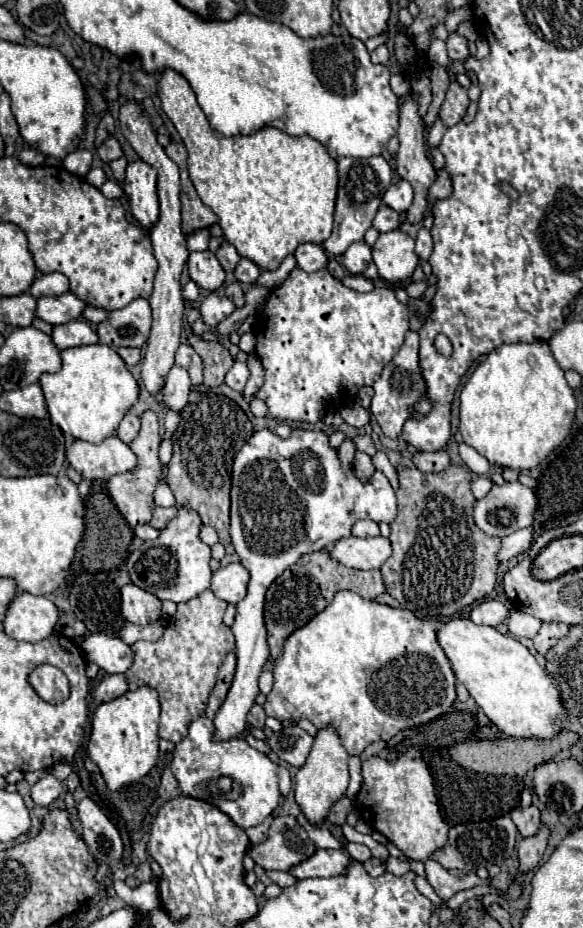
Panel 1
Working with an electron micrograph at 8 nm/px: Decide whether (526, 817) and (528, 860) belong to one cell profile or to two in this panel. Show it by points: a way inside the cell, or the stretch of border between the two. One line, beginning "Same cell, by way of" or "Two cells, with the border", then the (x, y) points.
Two cells, with the border (520, 836), (533, 836), (538, 831), (541, 822)

